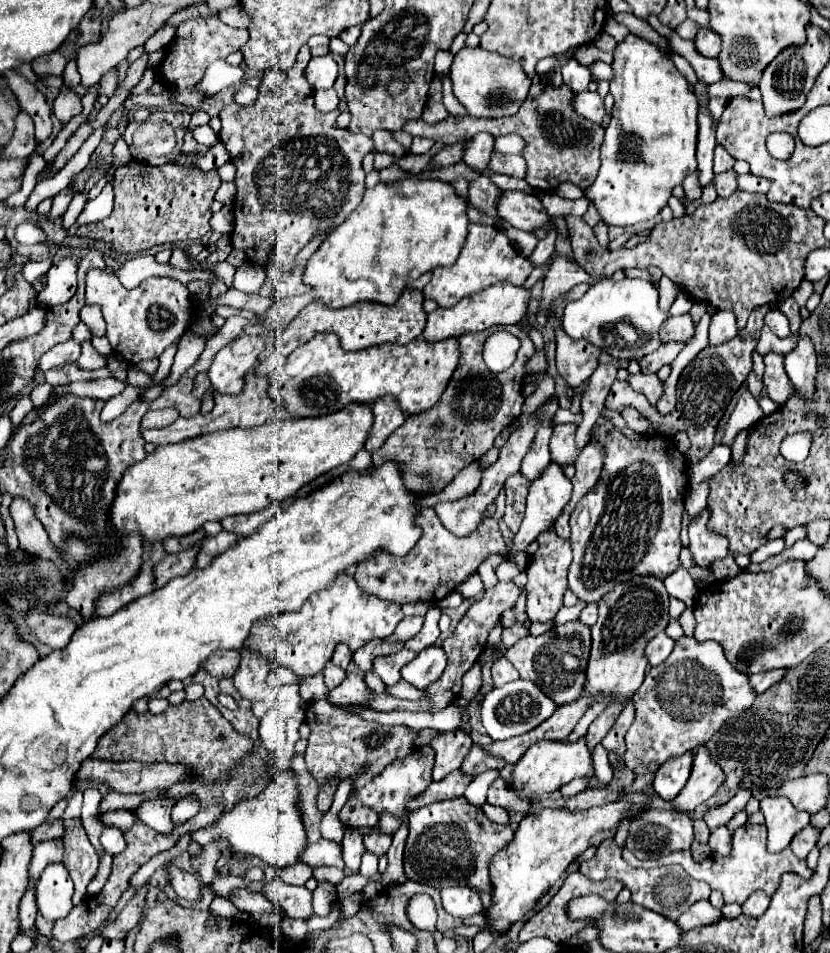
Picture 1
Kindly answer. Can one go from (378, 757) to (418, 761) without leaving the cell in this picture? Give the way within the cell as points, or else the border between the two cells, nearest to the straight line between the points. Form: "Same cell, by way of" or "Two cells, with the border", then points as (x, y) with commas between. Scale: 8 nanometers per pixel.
Two cells, with the border (353, 791), (357, 791), (359, 788), (363, 788), (365, 784), (369, 784), (375, 776), (378, 776), (387, 767), (387, 764), (411, 755), (415, 748)

